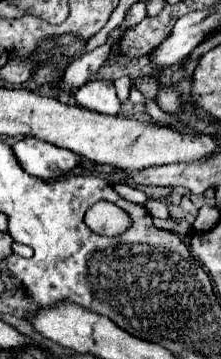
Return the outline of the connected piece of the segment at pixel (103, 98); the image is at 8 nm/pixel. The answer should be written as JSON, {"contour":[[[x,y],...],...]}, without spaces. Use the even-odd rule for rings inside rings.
{"contour":[[[91,80],[85,86],[81,86],[75,94],[75,104],[99,114],[109,114],[117,116],[119,114],[119,98],[115,94],[113,82],[103,82],[103,80]]]}

